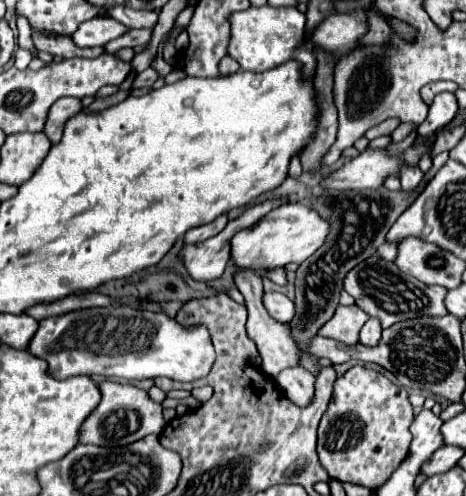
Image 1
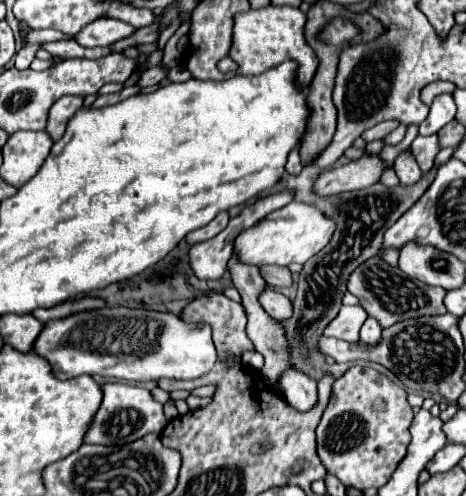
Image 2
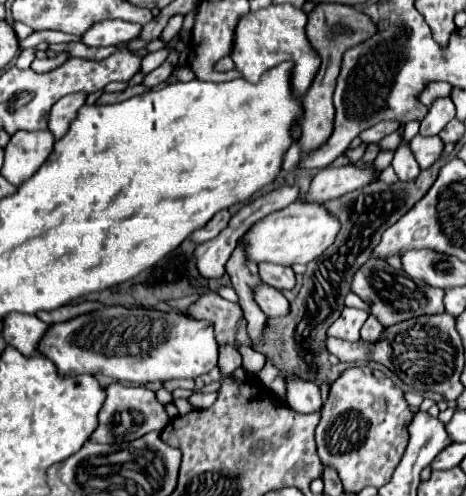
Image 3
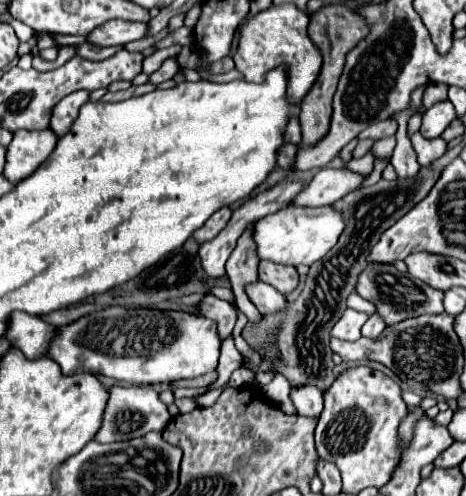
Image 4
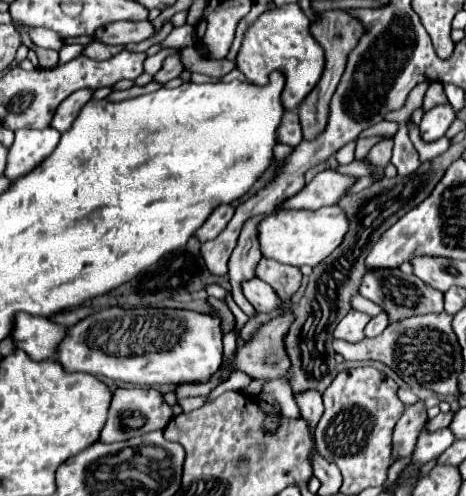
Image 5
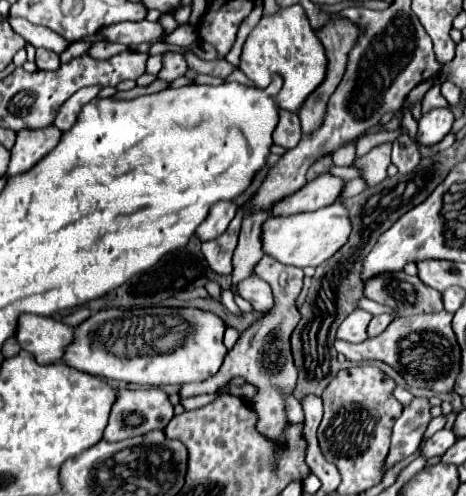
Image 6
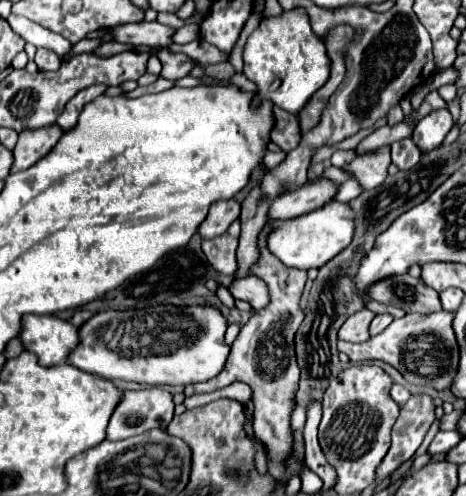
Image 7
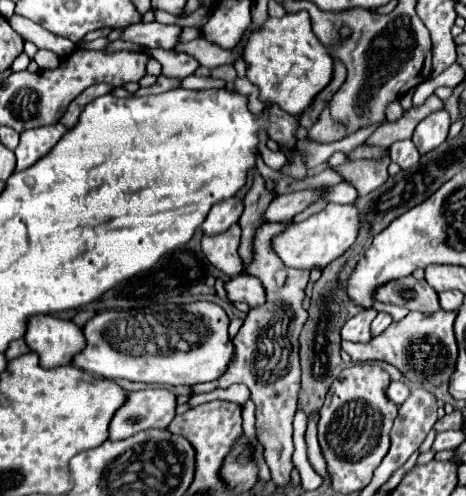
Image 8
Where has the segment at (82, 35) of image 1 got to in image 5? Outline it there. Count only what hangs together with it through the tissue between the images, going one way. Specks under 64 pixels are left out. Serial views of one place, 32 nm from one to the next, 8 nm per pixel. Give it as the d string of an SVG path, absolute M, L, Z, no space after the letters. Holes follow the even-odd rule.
M110 22L94 32L94 40L102 44L130 44L146 40L154 34L152 24L146 22Z

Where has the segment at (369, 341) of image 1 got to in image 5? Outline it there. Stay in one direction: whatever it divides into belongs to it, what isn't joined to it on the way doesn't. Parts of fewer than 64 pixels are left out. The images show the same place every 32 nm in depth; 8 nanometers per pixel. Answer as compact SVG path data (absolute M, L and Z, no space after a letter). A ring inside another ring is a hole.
M378 314L378 316L370 318L370 322L366 324L366 328L364 328L364 336L374 338L374 336L378 336L386 326L388 326L388 318L386 318L384 314Z

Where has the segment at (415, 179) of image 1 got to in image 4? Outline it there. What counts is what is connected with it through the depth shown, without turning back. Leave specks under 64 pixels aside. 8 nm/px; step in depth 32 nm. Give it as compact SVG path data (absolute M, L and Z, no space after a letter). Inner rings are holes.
M426 85L421 86L414 90L411 96L412 102L410 102L410 108L404 110L392 116L393 119L398 122L398 132L396 132L396 138L398 138L398 144L392 152L392 158L390 158L390 164L394 166L398 178L414 178L420 170L420 164L416 162L416 154L412 150L412 144L410 144L410 138L407 135L407 125L410 117L414 111L422 105L422 96Z

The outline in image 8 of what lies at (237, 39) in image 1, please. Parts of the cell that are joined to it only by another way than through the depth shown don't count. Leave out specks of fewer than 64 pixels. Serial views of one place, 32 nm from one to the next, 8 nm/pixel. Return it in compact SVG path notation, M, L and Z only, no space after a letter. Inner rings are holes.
M304 10L284 14L282 18L268 18L260 30L250 34L244 46L244 62L246 62L246 78L260 88L260 100L274 102L292 116L300 116L300 112L304 112L304 108L312 102L316 92L320 92L320 88L328 84L334 64L330 54L326 52L326 46L314 36L310 26L310 16Z

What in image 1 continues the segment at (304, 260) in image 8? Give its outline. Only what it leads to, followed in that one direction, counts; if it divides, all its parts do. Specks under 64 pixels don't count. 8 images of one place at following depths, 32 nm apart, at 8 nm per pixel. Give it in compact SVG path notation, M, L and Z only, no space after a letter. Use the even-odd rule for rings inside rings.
M284 204L270 210L256 224L238 230L230 240L230 260L238 268L254 268L256 272L264 272L268 268L284 268L288 262L304 262L320 244L324 244L324 236L328 234L328 222L320 220L312 208L304 208L302 204Z

